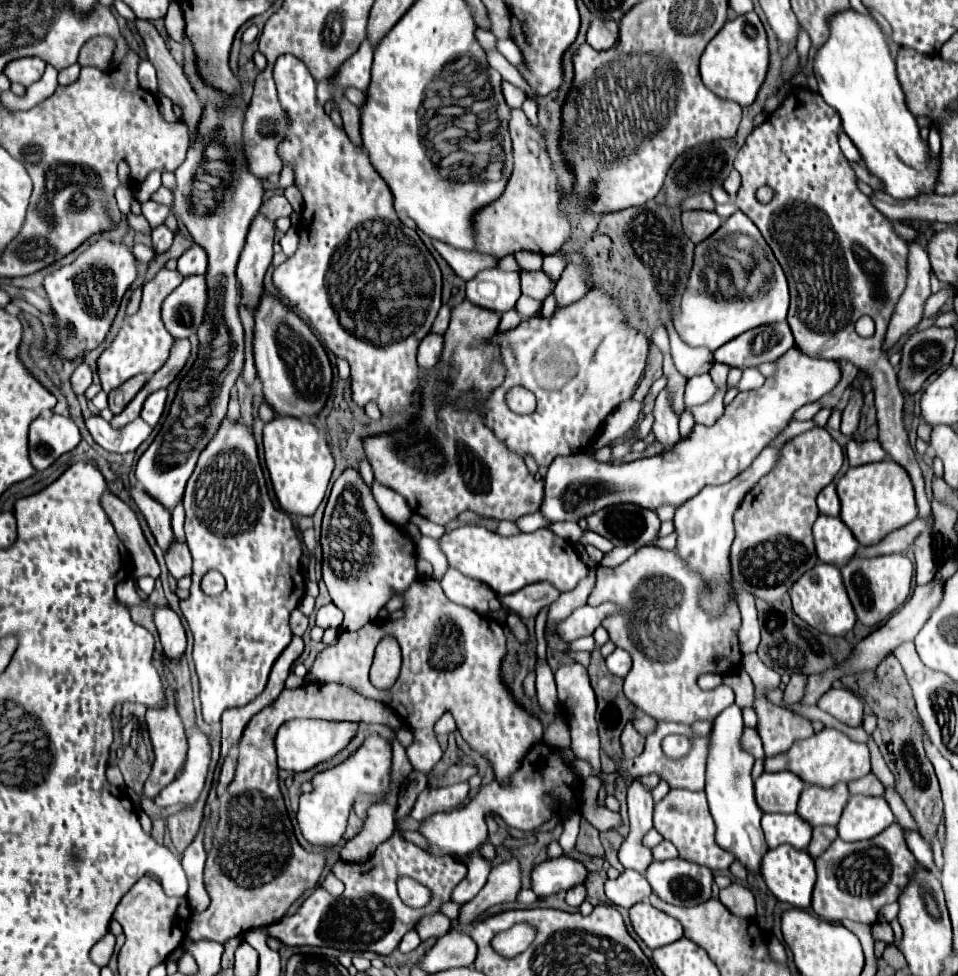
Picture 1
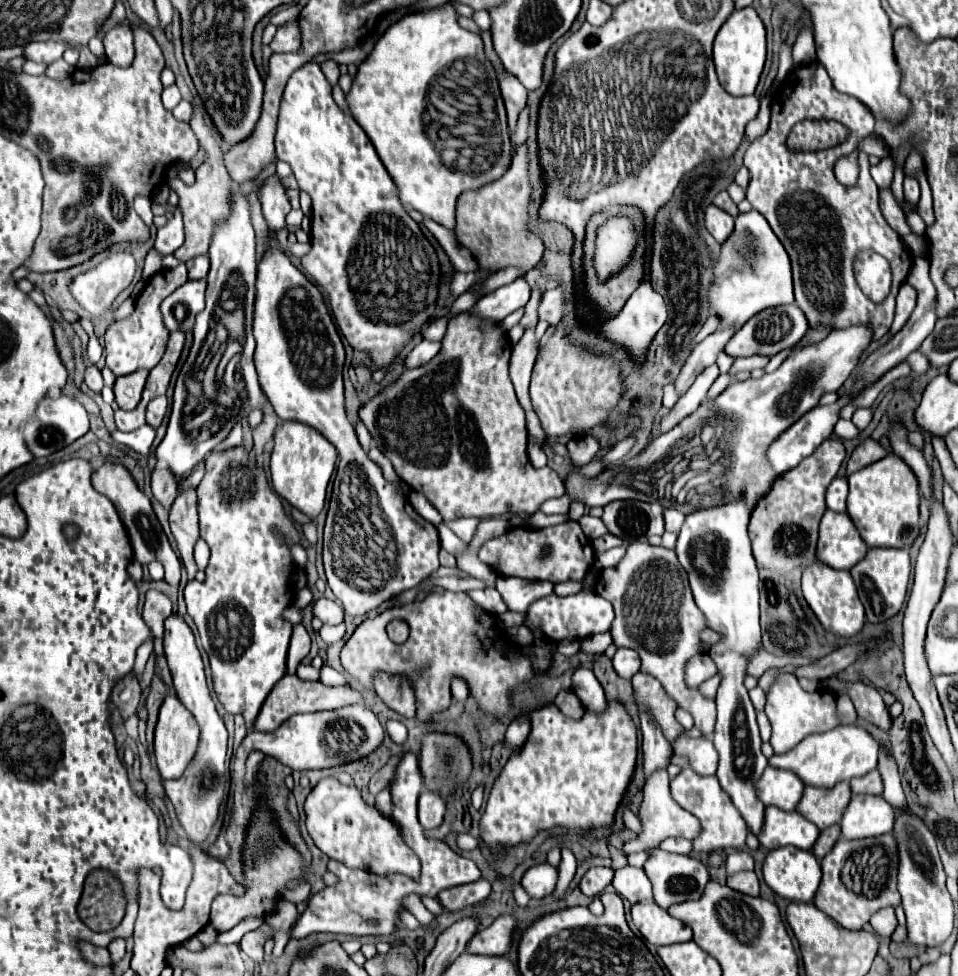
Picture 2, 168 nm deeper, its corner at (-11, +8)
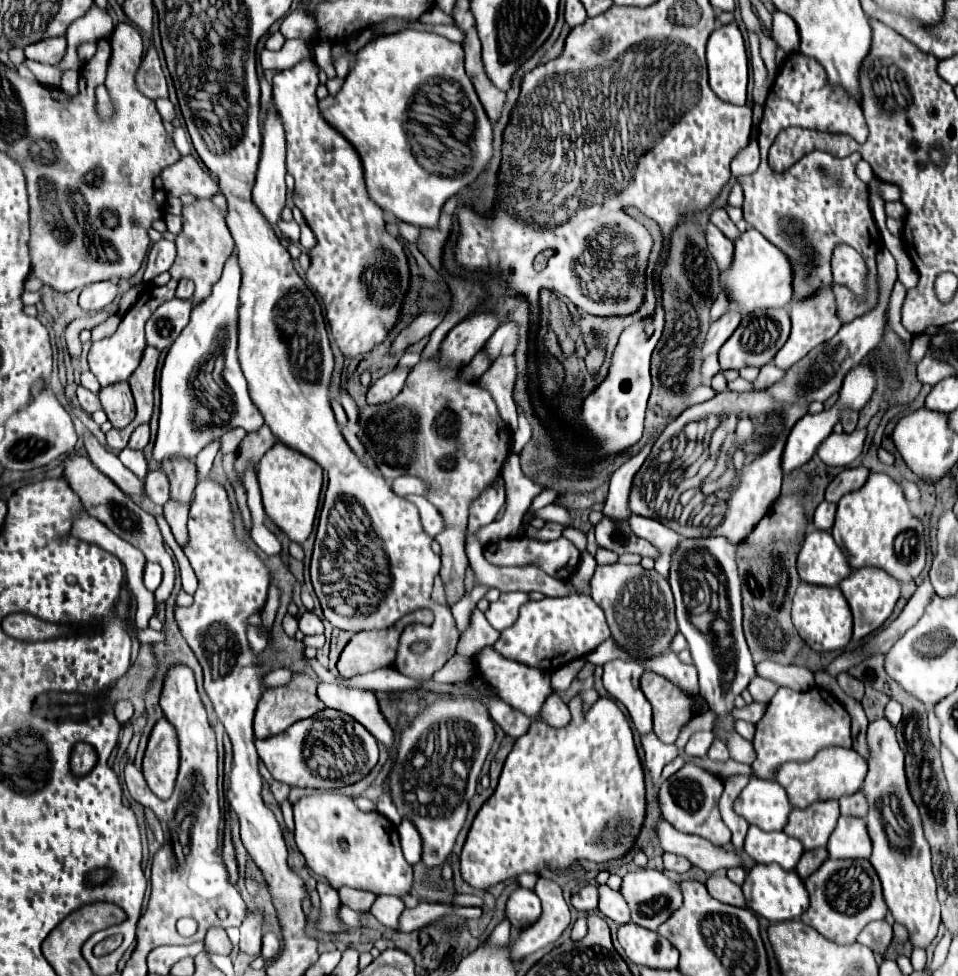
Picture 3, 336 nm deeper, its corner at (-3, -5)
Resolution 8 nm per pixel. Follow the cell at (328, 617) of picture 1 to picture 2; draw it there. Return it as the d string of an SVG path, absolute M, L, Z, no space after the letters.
M319 598L319 600L315 600L313 614L315 614L323 624L341 624L343 618L345 618L343 606L341 606L339 602L335 602L335 600L329 600L329 598Z

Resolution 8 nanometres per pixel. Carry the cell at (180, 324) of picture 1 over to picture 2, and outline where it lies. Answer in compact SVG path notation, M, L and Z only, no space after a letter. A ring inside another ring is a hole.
M187 280L183 286L179 286L173 294L169 294L163 304L161 304L161 312L165 318L165 326L175 332L191 332L193 324L195 324L195 316L205 308L205 288L207 282L205 280ZM183 304L185 306L185 316L179 320L175 316L175 308Z

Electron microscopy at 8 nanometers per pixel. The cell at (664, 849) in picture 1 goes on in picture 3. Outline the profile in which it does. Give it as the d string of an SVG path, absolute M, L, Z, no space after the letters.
M665 853L665 855L663 855L663 863L665 863L665 869L675 871L675 873L685 873L685 871L689 871L689 867L691 867L691 863L689 863L685 857L673 855L673 853Z

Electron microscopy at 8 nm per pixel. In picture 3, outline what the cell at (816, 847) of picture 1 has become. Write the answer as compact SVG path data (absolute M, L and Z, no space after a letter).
M819 847L819 849L813 849L813 851L805 851L803 857L799 859L795 871L801 879L807 879L815 869L819 869L819 865L827 859L827 849L825 847Z

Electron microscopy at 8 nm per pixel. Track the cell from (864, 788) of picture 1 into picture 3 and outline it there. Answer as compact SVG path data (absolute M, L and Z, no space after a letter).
M861 791L853 793L853 795L845 795L839 799L841 805L841 815L851 815L851 817L865 817L867 815L867 801L863 797Z

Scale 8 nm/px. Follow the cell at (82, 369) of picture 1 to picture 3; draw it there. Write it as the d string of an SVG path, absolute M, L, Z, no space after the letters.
M77 387L77 399L79 399L79 405L83 411L87 413L95 413L97 409L101 409L101 403L99 403L99 397L91 391L87 391L85 387Z

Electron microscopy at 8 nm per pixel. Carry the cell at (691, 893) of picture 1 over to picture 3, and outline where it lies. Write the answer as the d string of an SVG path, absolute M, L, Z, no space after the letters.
M649 867L637 869L635 873L627 873L623 877L623 883L621 883L621 893L623 893L623 897L629 905L631 923L641 925L641 927L651 929L651 931L655 931L661 923L665 923L671 917L671 913L677 911L683 903L679 883L671 881L661 871L655 871L655 869L649 869Z

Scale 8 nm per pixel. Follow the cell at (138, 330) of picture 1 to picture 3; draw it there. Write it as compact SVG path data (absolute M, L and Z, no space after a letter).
M169 281L167 285L163 287L157 287L157 285L147 285L137 301L137 305L127 311L127 315L123 315L117 331L107 337L107 339L101 339L101 341L95 341L91 345L91 351L89 351L89 369L91 373L97 377L97 381L101 383L101 387L107 387L107 385L113 385L113 383L119 383L119 381L127 381L131 377L131 373L137 369L139 361L141 361L141 355L143 355L143 349L147 347L145 345L145 321L153 315L153 311L163 305L165 301L173 299L175 297L175 289L177 289L177 281Z

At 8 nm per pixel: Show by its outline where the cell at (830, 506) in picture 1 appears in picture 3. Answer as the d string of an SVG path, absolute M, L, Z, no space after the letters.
M823 501L817 509L815 509L815 515L813 515L813 525L815 529L821 529L821 531L829 531L833 527L833 519L835 519L835 503L827 503Z

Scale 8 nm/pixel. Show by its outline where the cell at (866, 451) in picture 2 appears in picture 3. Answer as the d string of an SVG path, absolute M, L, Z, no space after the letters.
M863 465L851 467L851 469L843 469L843 471L829 483L829 487L827 487L827 491L825 491L825 501L837 503L843 495L861 489L863 483L867 481L867 477L869 477L869 469L863 467Z

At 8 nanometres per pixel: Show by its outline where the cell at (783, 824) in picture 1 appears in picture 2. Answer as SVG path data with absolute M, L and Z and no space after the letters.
M769 806L765 810L765 824L763 824L763 832L759 834L759 842L769 850L787 844L793 844L803 850L811 850L817 836L819 836L819 828L815 828L815 824L811 824L797 810L785 812L781 808Z

